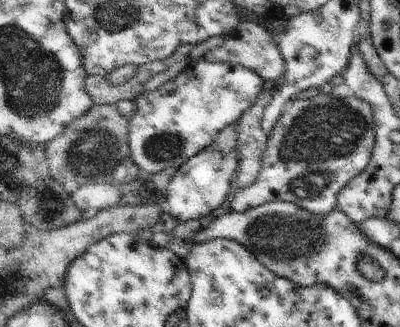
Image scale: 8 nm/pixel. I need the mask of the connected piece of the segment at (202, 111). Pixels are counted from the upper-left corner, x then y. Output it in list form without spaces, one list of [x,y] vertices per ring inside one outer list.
[[[204,58],[191,63],[182,70],[173,80],[161,85],[154,91],[144,91],[133,103],[136,112],[129,120],[129,150],[132,160],[140,171],[156,174],[167,168],[178,169],[197,153],[210,147],[219,137],[219,133],[230,124],[238,120],[257,102],[258,96],[266,89],[267,83],[252,70],[241,65],[231,63],[210,63]]]

